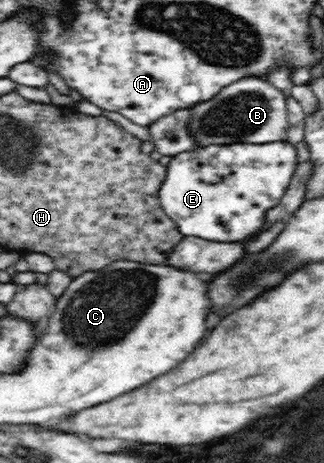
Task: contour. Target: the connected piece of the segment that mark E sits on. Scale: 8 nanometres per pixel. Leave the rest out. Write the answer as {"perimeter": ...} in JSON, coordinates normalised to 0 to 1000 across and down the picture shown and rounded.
{"perimeter":[[[889,305],[824,307],[818,313],[735,309],[605,315],[528,341],[512,359],[506,395],[494,402],[494,445],[543,484],[568,512],[611,512],[633,521],[753,521],[824,479],[824,458],[864,441],[917,363],[914,317]]]}

